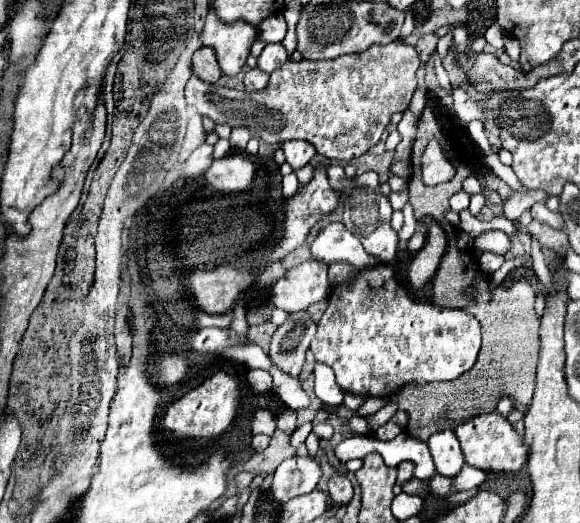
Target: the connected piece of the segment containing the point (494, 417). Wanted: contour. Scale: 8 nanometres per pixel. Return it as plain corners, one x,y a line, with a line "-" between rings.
495,410
481,412
481,414
465,420
461,426
457,426
455,432
457,432
457,438
461,442
465,462
481,468
485,472
513,474
513,472
519,472
529,458
529,446
525,446
523,436
519,436
513,428
513,424

